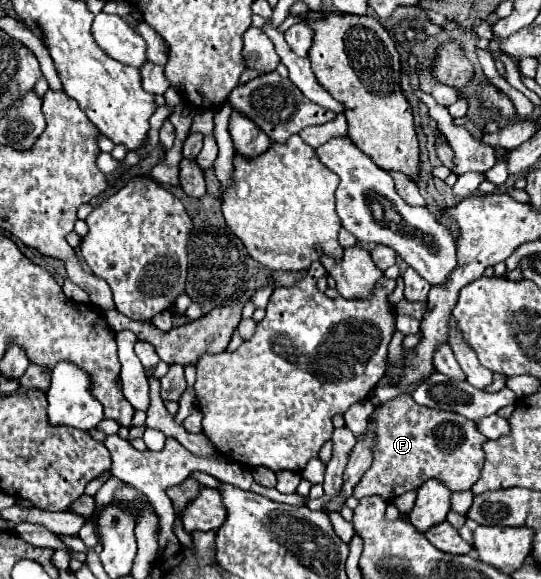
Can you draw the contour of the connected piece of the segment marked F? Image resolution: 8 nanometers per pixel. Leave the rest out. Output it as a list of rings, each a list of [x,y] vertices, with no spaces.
[[[410,396],[392,398],[382,406],[376,406],[370,416],[374,422],[378,444],[374,448],[372,466],[366,470],[362,480],[354,486],[354,498],[378,494],[386,502],[396,496],[418,490],[430,478],[442,480],[450,490],[470,490],[480,478],[484,452],[482,444],[486,438],[478,432],[476,422],[448,410],[426,408],[416,404]]]

